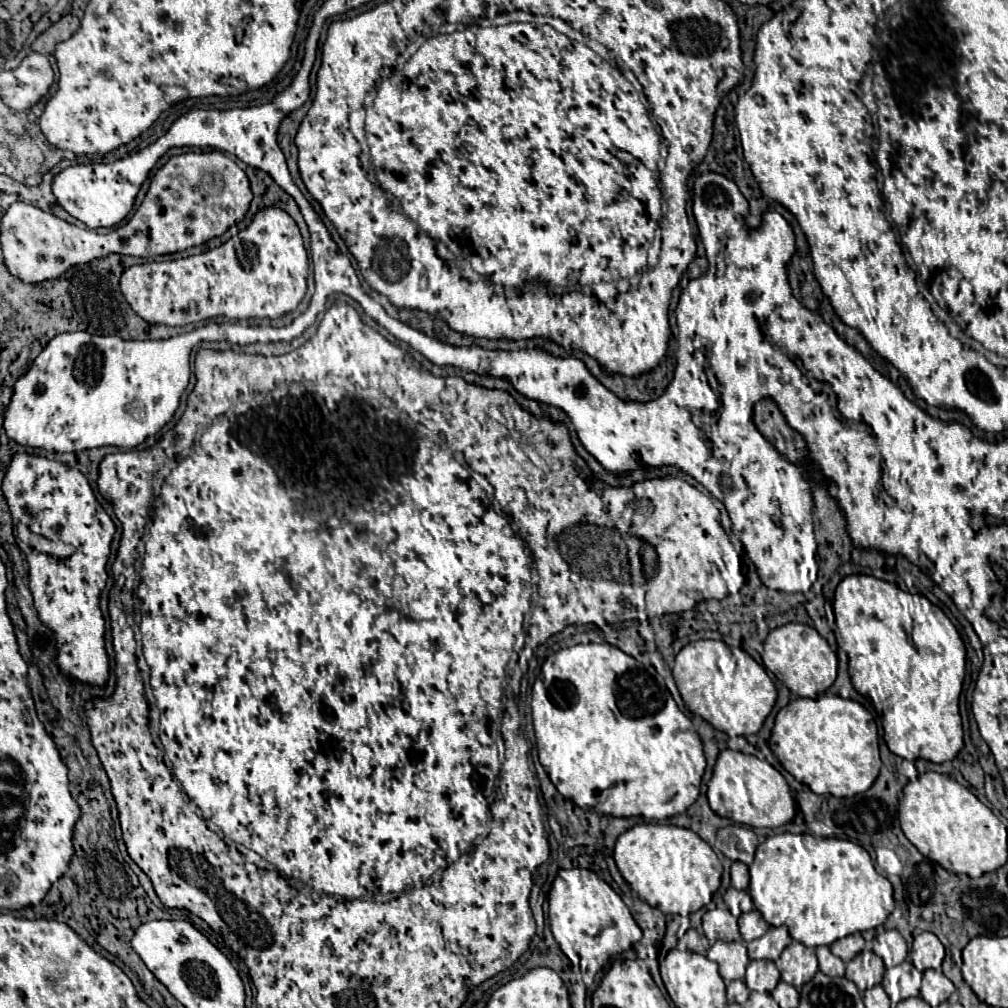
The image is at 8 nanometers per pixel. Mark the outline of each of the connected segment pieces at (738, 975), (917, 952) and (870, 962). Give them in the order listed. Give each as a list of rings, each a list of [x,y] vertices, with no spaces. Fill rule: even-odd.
[[[717,941],[709,951],[707,957],[719,965],[719,973],[725,983],[743,979],[743,973],[749,965],[747,949],[743,941]]]
[[[921,933],[915,937],[909,959],[919,971],[925,971],[925,969],[939,971],[943,957],[945,957],[945,947],[933,933]]]
[[[863,949],[855,959],[847,963],[845,977],[853,981],[861,991],[871,989],[873,985],[879,985],[885,973],[883,959],[877,957],[871,949]]]

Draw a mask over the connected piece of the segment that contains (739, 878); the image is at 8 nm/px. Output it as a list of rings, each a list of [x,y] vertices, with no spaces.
[[[735,861],[731,865],[731,885],[735,889],[747,889],[749,887],[749,867],[741,861]]]

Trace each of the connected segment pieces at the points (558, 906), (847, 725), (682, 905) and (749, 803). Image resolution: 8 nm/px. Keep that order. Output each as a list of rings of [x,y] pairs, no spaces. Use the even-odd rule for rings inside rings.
[[[560,869],[559,875],[555,877],[555,881],[551,885],[551,889],[547,893],[549,903],[548,920],[550,929],[553,931],[555,941],[559,943],[561,951],[567,957],[573,957],[573,953],[579,955],[579,963],[581,963],[581,971],[593,971],[597,973],[599,969],[603,969],[615,955],[631,949],[639,939],[641,939],[641,929],[635,923],[635,919],[631,917],[629,909],[625,907],[625,903],[621,901],[621,897],[589,869]]]
[[[839,695],[791,699],[775,717],[769,747],[785,771],[819,795],[863,793],[873,785],[881,767],[876,721],[861,703]]]
[[[637,823],[619,835],[613,859],[623,879],[643,901],[671,915],[691,915],[699,911],[721,885],[723,865],[715,851],[691,829],[675,825]]]
[[[733,749],[719,753],[709,781],[707,799],[719,817],[727,817],[733,823],[749,827],[781,827],[795,817],[795,801],[785,777],[767,761]]]

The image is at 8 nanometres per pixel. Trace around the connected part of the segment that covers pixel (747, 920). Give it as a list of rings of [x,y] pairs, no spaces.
[[[757,909],[749,911],[749,913],[741,913],[739,917],[739,933],[743,941],[753,941],[759,939],[763,933],[767,933],[769,923],[761,917],[761,913]]]

